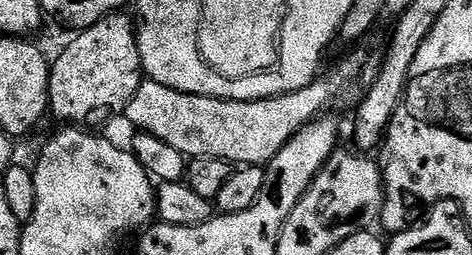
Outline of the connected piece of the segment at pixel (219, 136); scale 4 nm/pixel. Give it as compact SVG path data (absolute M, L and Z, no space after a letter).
M346 57L327 77L319 76L308 87L259 101L225 101L192 95L146 79L136 95L132 95L124 117L135 125L137 132L164 139L164 143L176 147L188 159L211 157L229 161L234 167L265 166L309 121L317 121L327 111L334 111L330 109L353 91L361 77L361 59Z

